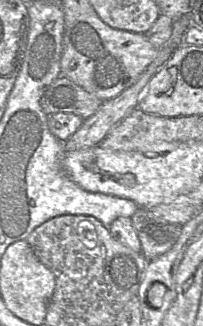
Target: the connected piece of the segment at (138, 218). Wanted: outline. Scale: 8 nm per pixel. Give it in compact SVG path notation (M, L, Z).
M138 207L131 219L147 262L171 250L182 232L181 225L170 224L144 207Z

